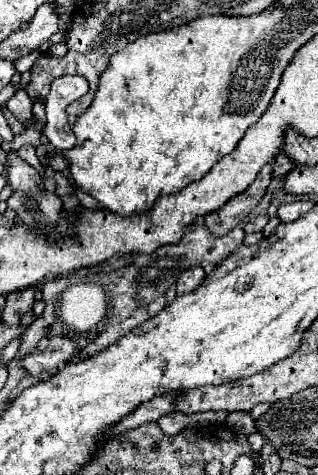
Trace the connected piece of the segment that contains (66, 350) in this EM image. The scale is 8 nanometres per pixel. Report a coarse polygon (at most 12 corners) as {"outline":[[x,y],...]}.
{"outline":[[52,338],[44,352],[30,352],[22,366],[32,376],[52,376],[76,362],[76,344]]}

